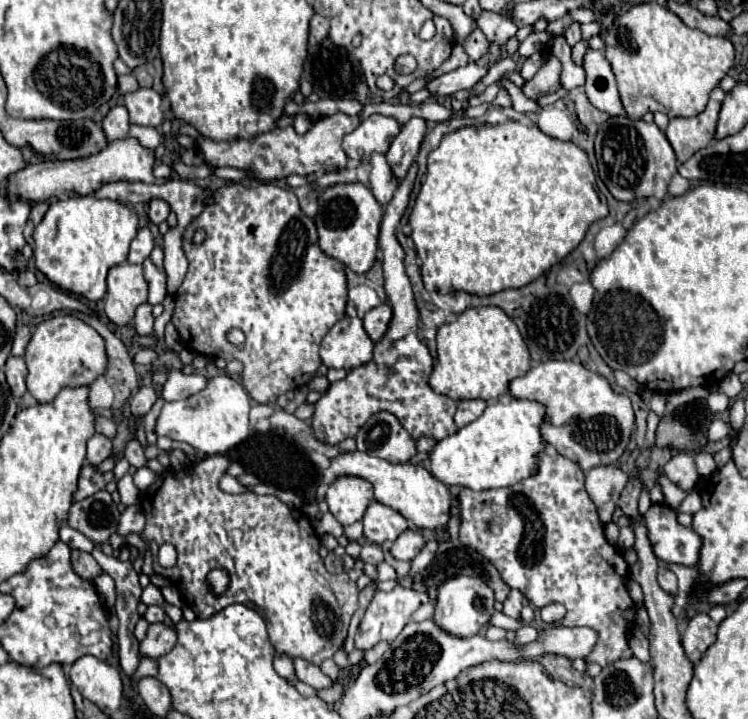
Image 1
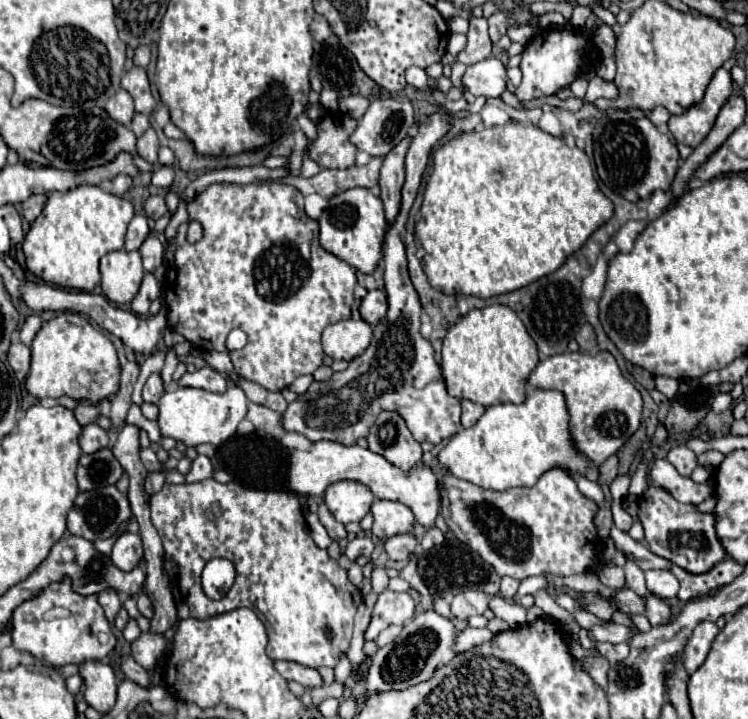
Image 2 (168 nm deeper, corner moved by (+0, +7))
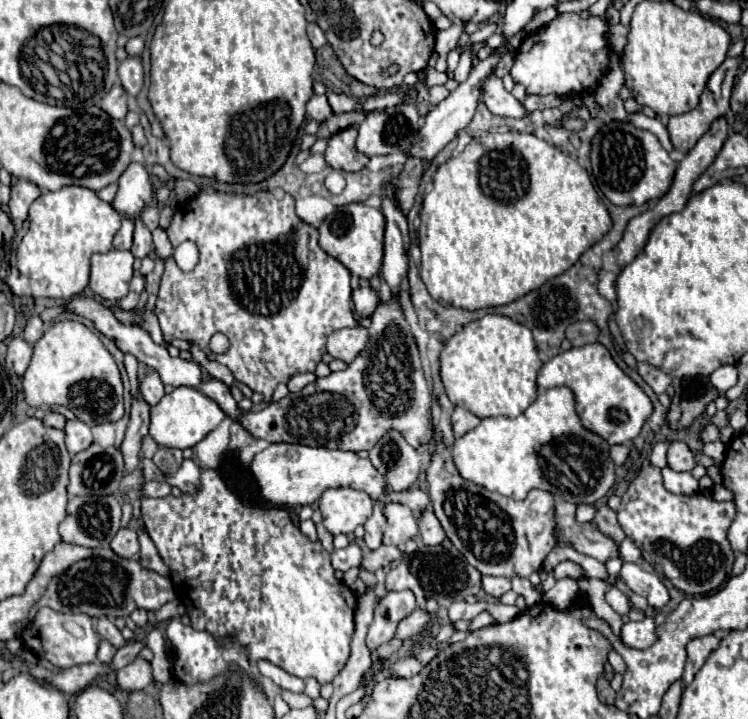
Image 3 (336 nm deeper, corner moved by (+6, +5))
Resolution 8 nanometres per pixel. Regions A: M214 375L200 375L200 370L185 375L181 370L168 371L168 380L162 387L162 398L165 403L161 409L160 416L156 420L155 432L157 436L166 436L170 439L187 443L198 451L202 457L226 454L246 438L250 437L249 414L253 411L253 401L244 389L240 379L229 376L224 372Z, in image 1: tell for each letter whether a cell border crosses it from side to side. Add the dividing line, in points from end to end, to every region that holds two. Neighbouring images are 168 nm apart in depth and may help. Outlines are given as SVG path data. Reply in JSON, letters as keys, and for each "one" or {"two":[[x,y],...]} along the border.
{"A":{"two":[[210,376],[207,384],[200,392],[165,402]]}}

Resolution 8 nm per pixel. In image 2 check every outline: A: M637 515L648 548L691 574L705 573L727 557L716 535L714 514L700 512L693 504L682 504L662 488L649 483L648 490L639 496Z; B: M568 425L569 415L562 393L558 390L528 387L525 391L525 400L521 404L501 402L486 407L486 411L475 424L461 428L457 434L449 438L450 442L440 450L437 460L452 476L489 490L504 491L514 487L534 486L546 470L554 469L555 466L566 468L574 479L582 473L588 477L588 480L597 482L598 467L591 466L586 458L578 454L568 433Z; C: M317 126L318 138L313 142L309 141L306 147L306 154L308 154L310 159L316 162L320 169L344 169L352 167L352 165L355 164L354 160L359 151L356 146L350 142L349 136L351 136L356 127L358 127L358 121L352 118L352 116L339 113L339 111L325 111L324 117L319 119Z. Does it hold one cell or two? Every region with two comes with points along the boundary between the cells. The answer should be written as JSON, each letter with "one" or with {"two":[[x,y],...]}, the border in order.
{"A":"one","B":"one","C":"one"}

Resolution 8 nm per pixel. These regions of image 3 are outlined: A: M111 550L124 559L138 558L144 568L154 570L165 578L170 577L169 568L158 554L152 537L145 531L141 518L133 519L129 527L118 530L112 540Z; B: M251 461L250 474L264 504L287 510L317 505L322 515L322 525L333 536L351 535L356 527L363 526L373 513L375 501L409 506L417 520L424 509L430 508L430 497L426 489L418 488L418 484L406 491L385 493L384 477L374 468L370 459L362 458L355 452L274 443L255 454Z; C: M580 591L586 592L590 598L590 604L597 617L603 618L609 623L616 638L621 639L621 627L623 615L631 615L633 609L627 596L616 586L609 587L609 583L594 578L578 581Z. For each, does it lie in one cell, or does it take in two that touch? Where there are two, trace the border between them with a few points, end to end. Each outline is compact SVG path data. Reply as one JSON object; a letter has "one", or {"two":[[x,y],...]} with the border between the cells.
{"A":{"two":[[129,526],[138,535],[138,557]]},"B":{"two":[[374,501],[360,489],[329,487],[321,494],[317,504]]},"C":{"two":[[608,586],[603,594],[604,599],[621,616]]}}

